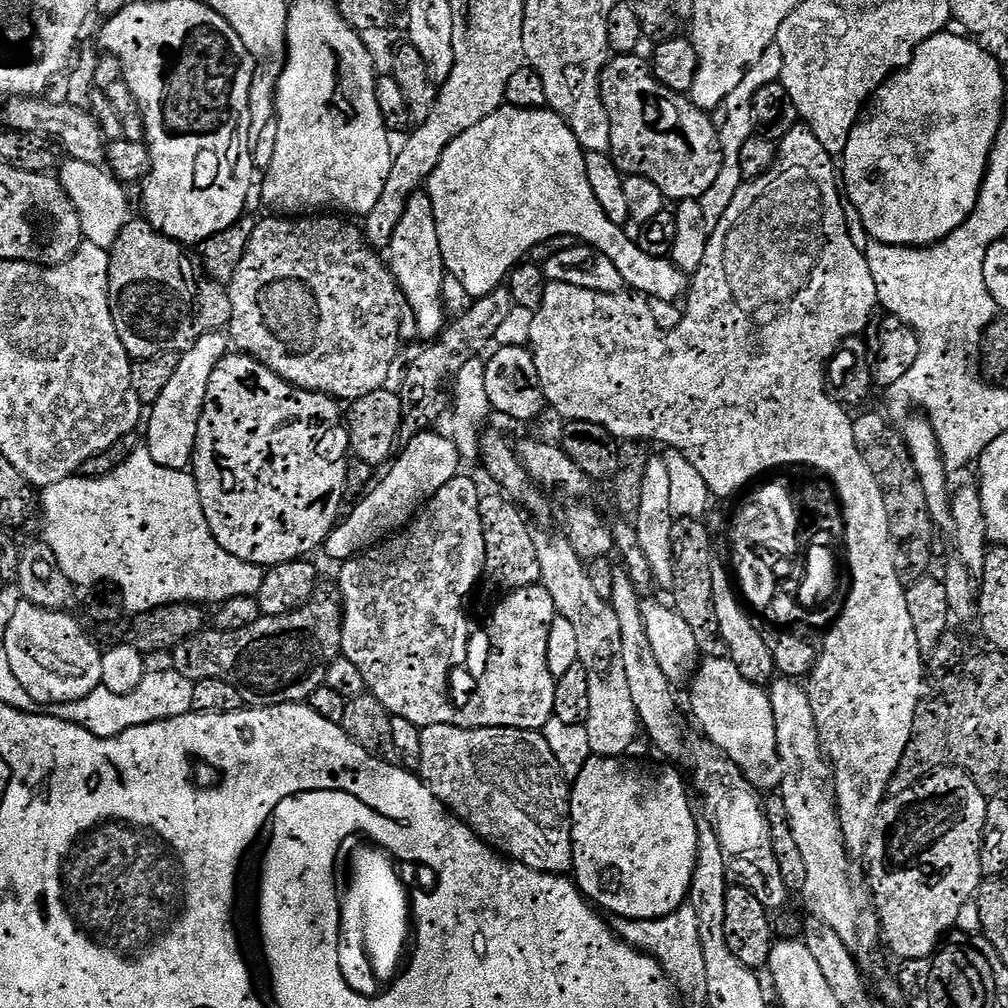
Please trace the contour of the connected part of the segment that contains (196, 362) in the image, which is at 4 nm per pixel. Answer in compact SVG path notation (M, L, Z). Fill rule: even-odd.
M211 332L190 345L190 347L182 353L178 362L178 370L174 370L170 383L166 385L166 390L162 390L162 394L156 403L151 405L149 414L146 416L146 428L148 424L148 440L146 436L146 447L150 458L154 458L154 462L163 468L187 469L192 462L192 455L196 452L196 435L198 434L198 422L200 415L204 409L204 399L206 398L206 390L210 382L210 374L214 374L214 370L218 366L218 362L223 356L229 355L230 340L227 335L220 332Z

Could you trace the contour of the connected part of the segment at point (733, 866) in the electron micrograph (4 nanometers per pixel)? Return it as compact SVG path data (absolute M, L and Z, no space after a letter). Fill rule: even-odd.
M707 738L699 739L688 748L688 768L692 771L690 784L696 787L704 803L704 812L708 815L705 816L706 822L718 838L718 846L722 846L722 862L726 862L728 883L750 890L750 894L754 894L764 908L783 909L790 893L786 882L782 882L782 873L778 871L778 858L774 858L761 793L753 788L733 760L718 751Z

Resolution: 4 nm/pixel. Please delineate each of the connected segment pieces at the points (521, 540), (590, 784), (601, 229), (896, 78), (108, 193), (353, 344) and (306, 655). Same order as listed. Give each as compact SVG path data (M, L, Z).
M507 495L480 497L480 521L484 531L484 545L486 554L484 555L484 566L487 575L493 576L504 590L539 585L540 572L538 555L534 550L532 541L532 530L524 522L525 515L521 509Z
M592 756L590 760L586 762L584 766L582 766L581 773L578 774L574 783L570 788L570 823L572 826L572 866L571 871L573 873L576 872L576 876L574 875L574 883L577 888L580 889L581 893L597 909L603 910L605 913L613 912L612 916L616 918L623 918L625 920L654 920L660 919L663 916L669 915L672 911L678 910L680 907L686 904L688 900L688 891L690 890L690 886L692 885L692 875L694 874L694 866L696 865L696 854L697 854L697 844L698 844L698 834L696 830L696 825L698 823L697 817L694 818L692 814L692 806L688 802L688 794L684 790L684 784L686 788L686 780L679 776L678 773L675 772L672 768L643 768L640 764L635 764L634 761L628 760L629 758L609 758L606 756Z
M505 106L494 114L482 118L482 122L478 122L478 126L470 126L470 130L466 130L466 134L458 134L458 138L454 138L454 142L450 142L450 146L446 146L434 174L428 180L426 191L434 210L434 218L438 226L438 246L442 246L442 258L447 275L451 279L453 276L464 287L464 292L470 296L469 298L490 295L492 291L501 287L509 279L509 273L512 269L531 253L534 246L538 246L538 242L546 242L555 236L572 236L580 244L571 247L570 250L562 250L561 253L554 254L549 262L542 265L545 279L549 283L566 282L568 285L589 289L592 293L610 293L612 295L623 291L623 288L627 285L633 293L671 304L677 303L690 287L689 277L682 269L676 267L671 259L650 258L650 254L642 254L642 250L638 250L635 239L629 233L627 236L619 228L619 226L629 223L629 211L623 175L616 164L613 163L611 157L603 152L585 153L583 146L578 142L578 138L574 138L574 130L570 130L568 123L557 112L553 112L547 107L509 108Z
M945 30L936 36L931 36L922 46L916 48L912 55L912 61L901 68L899 72L892 73L875 92L872 93L866 111L852 128L850 138L846 142L846 150L842 157L842 188L846 193L847 203L860 215L866 231L872 235L871 239L877 244L902 244L907 246L927 246L946 239L962 222L968 220L968 215L974 210L978 202L980 187L984 181L984 171L988 165L988 155L992 144L996 141L996 135L1000 129L1000 120L1003 116L1003 108L1006 105L1004 99L1004 87L1006 81L1001 72L1001 64L995 55L988 54L984 48L975 44L975 39L967 35L955 36L952 30Z
M69 158L59 165L58 179L70 202L74 202L74 210L78 210L80 225L84 231L83 239L99 248L111 249L122 226L126 226L130 219L128 196L124 193L125 185L119 182L107 167Z
M320 214L317 220L296 220L300 218L276 218L280 220L260 220L254 234L246 246L246 254L242 254L242 262L238 262L238 270L226 291L230 298L232 322L230 325L230 340L237 353L252 356L259 364L278 374L286 382L296 388L305 388L311 392L321 392L332 397L337 402L355 402L366 394L374 394L385 387L388 375L392 372L392 363L396 360L396 351L402 340L402 316L396 313L398 304L398 289L393 281L392 273L379 260L377 253L368 247L368 241L359 227L347 224L347 219L336 214Z
M317 590L298 610L281 616L261 615L260 620L254 622L254 626L246 626L246 630L203 630L186 637L170 652L171 667L182 674L182 678L190 678L194 682L206 678L222 678L222 682L230 682L230 686L234 686L245 702L252 706L269 708L279 704L299 704L307 701L309 696L325 685L328 664L342 655L341 619L342 601L339 595L335 591Z

